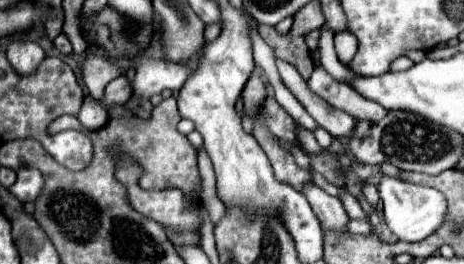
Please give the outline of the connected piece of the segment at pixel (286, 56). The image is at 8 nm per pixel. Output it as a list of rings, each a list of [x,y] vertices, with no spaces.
[[[258,25],[258,33],[274,49],[274,55],[278,59],[292,63],[304,79],[310,77],[314,63],[312,63],[312,57],[310,57],[310,49],[304,41],[304,33],[300,31],[298,25],[294,25],[286,35],[280,35],[274,27]]]

